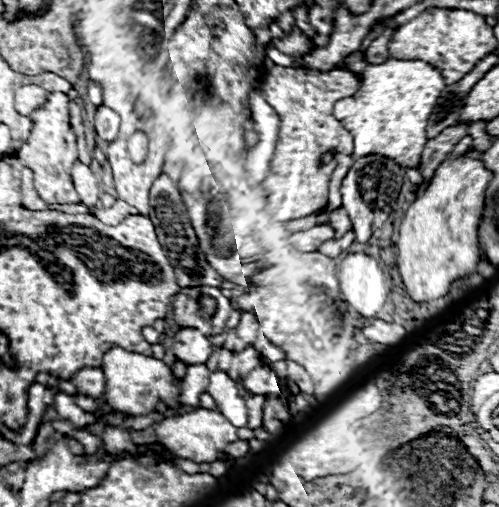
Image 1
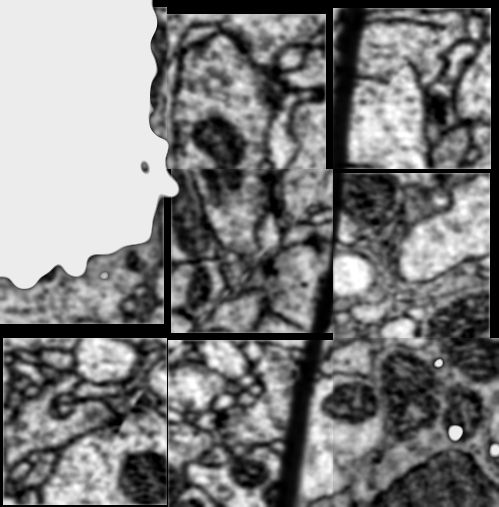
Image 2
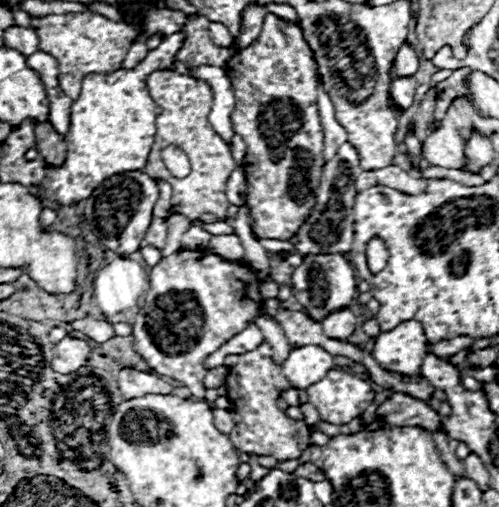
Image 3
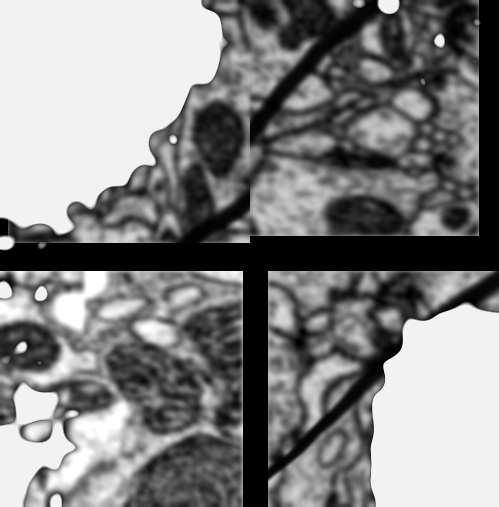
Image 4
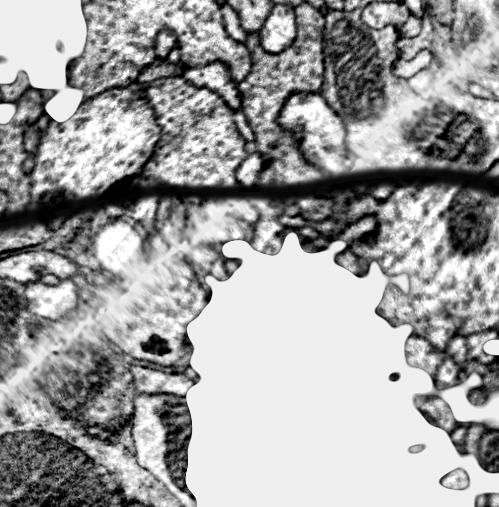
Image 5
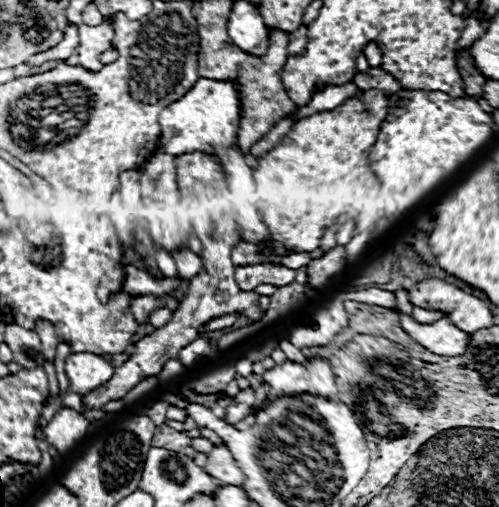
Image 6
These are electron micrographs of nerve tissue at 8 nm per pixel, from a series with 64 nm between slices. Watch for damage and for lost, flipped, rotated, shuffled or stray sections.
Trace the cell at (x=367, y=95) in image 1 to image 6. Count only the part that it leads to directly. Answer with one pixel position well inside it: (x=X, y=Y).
(x=444, y=142)

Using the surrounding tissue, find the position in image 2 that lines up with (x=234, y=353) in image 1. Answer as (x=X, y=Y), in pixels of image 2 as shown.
(x=240, y=305)

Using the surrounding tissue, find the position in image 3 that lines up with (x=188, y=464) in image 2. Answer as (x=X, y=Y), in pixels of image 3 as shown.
(x=332, y=479)

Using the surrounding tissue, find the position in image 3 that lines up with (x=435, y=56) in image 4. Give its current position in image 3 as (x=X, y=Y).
(x=277, y=317)

